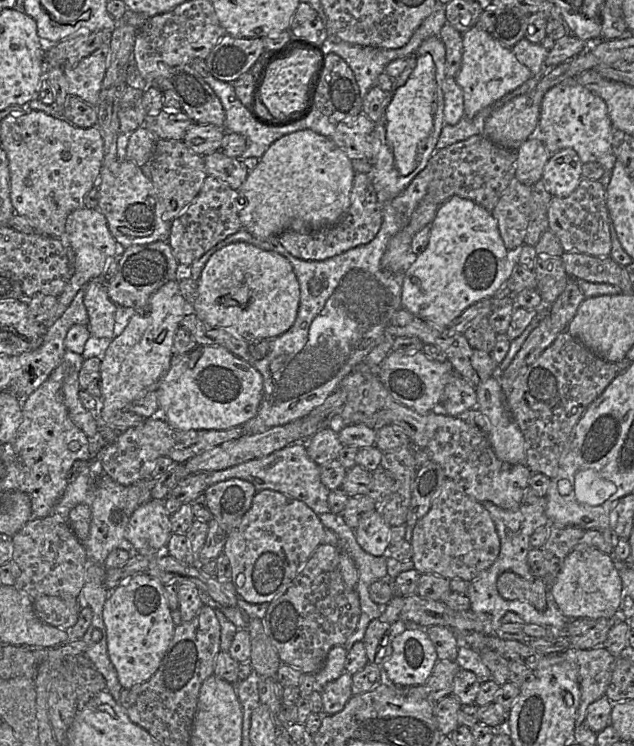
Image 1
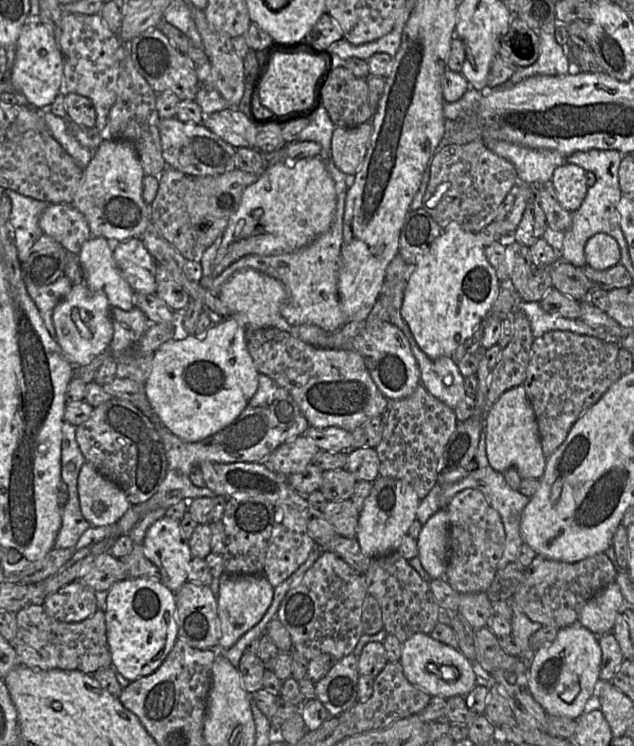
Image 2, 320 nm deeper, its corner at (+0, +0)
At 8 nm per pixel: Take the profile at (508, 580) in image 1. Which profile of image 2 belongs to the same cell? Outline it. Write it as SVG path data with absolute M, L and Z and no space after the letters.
M574 623L561 628L553 642L535 651L528 670L528 683L534 699L543 707L547 715L560 715L576 719L586 710L586 705L594 693L594 687L600 680L602 650L598 638L599 636L581 624Z

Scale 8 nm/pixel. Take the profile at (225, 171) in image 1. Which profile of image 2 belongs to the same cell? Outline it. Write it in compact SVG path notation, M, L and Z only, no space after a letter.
M176 117L159 120L162 156L167 166L185 175L220 175L236 169L236 148L207 129L202 123L181 122Z

